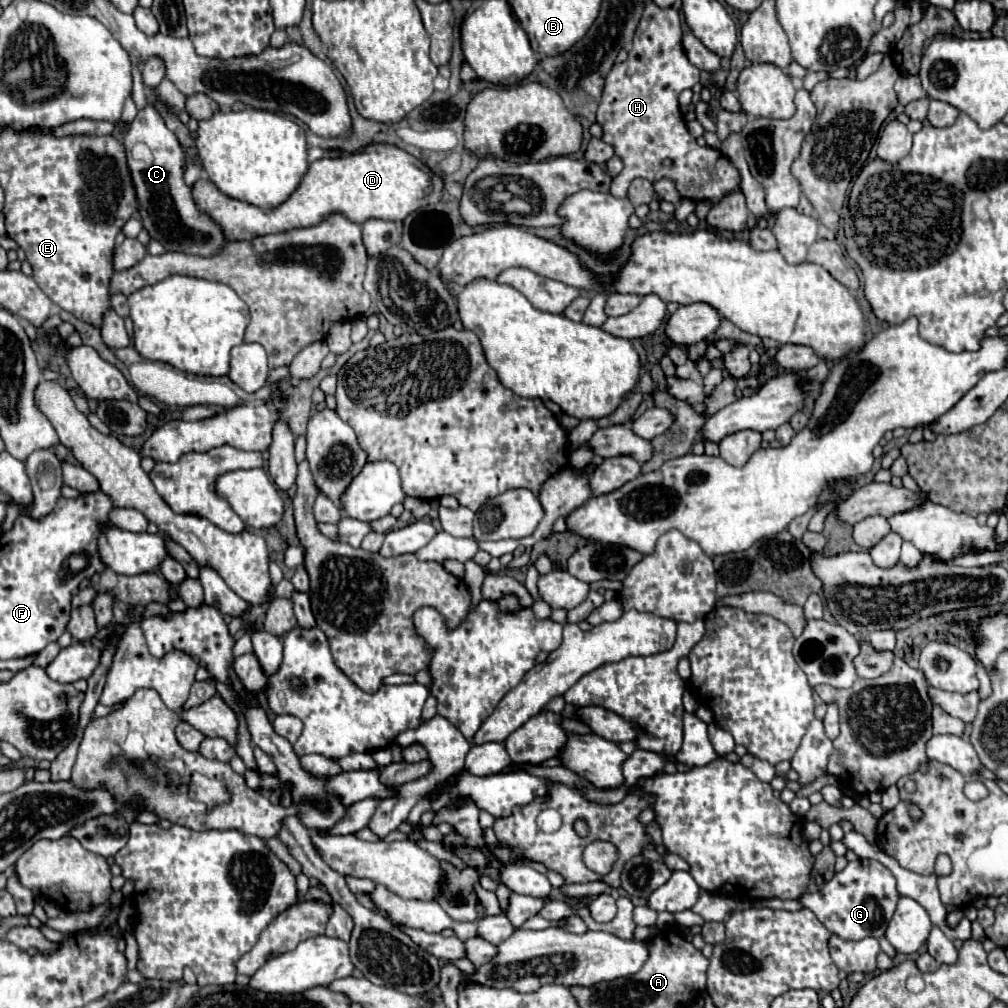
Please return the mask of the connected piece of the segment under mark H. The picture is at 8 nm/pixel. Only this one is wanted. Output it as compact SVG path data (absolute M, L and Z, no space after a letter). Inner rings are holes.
M650 2L644 8L644 14L642 14L640 24L636 28L632 50L628 52L628 58L624 62L616 64L606 78L602 102L600 102L598 112L596 112L598 124L604 126L602 140L612 144L616 150L616 156L624 162L624 170L612 182L612 190L610 190L612 196L626 198L628 186L634 178L646 178L650 182L658 182L660 178L668 178L676 184L676 190L680 192L682 198L688 198L694 202L712 200L714 204L724 194L728 194L740 186L740 176L738 176L738 170L732 166L732 162L718 150L700 148L696 144L696 138L692 138L688 128L686 128L686 120L680 112L678 96L682 90L694 88L698 82L700 82L700 70L688 62L684 48L682 48L680 14L674 8L660 8L654 2ZM666 158L670 158L674 162L672 168L664 166Z

